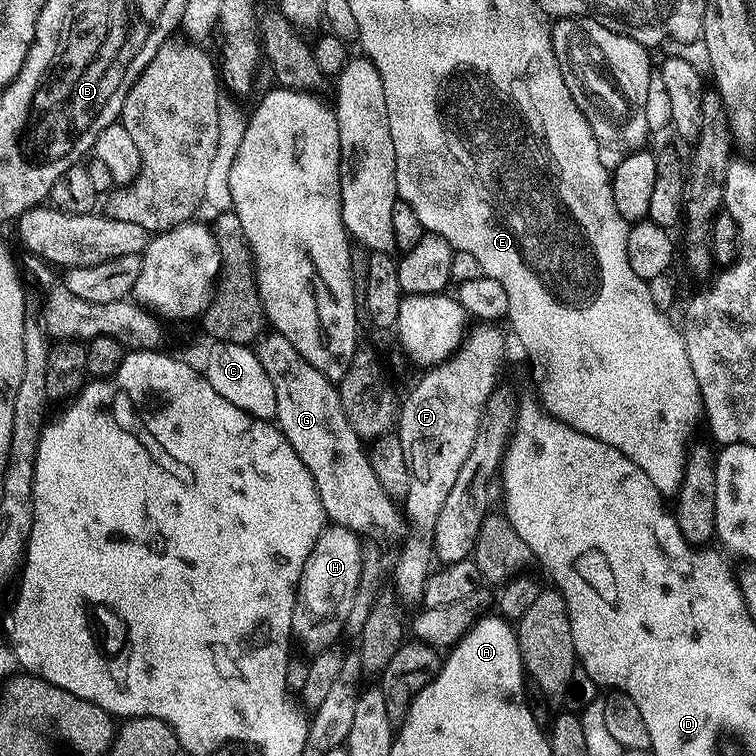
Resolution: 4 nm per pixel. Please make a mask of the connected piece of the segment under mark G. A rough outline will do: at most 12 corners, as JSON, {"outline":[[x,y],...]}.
{"outline":[[290,342],[254,351],[325,517],[402,540],[339,387]]}

